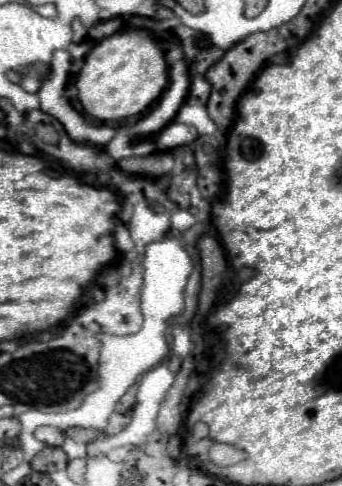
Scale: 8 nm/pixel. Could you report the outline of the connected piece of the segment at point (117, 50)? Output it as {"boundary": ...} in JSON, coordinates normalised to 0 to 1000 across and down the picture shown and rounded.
{"boundary":[[[357,60],[298,80],[251,117],[251,130],[228,154],[222,183],[228,208],[263,241],[327,253],[392,237],[409,237],[456,208],[491,175],[480,109],[462,101],[450,80],[409,60]]]}

